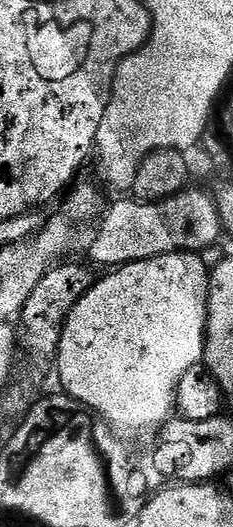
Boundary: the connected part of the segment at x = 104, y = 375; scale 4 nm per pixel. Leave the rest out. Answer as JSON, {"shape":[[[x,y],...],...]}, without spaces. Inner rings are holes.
{"shape":[[[172,252],[166,256],[156,256],[150,260],[140,260],[134,264],[122,264],[110,271],[109,276],[98,279],[83,294],[81,304],[85,308],[85,321],[82,324],[66,322],[61,329],[61,341],[55,361],[55,373],[61,379],[64,395],[79,401],[86,408],[92,410],[100,419],[110,426],[122,424],[125,428],[154,428],[160,429],[169,423],[171,413],[177,406],[177,387],[183,378],[183,374],[191,367],[200,365],[205,359],[205,331],[207,330],[207,318],[209,317],[209,278],[210,265],[201,261],[202,257],[195,252]]]}

